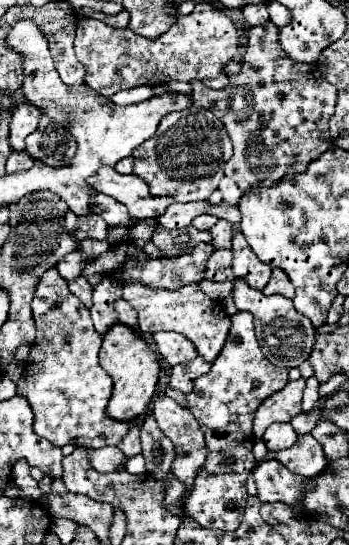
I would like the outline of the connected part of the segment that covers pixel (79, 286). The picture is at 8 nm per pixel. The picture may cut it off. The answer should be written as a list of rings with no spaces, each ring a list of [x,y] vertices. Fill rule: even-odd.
[[[77,276],[75,280],[69,282],[69,290],[87,306],[91,308],[91,288],[89,288],[89,282],[83,278],[83,276]]]

